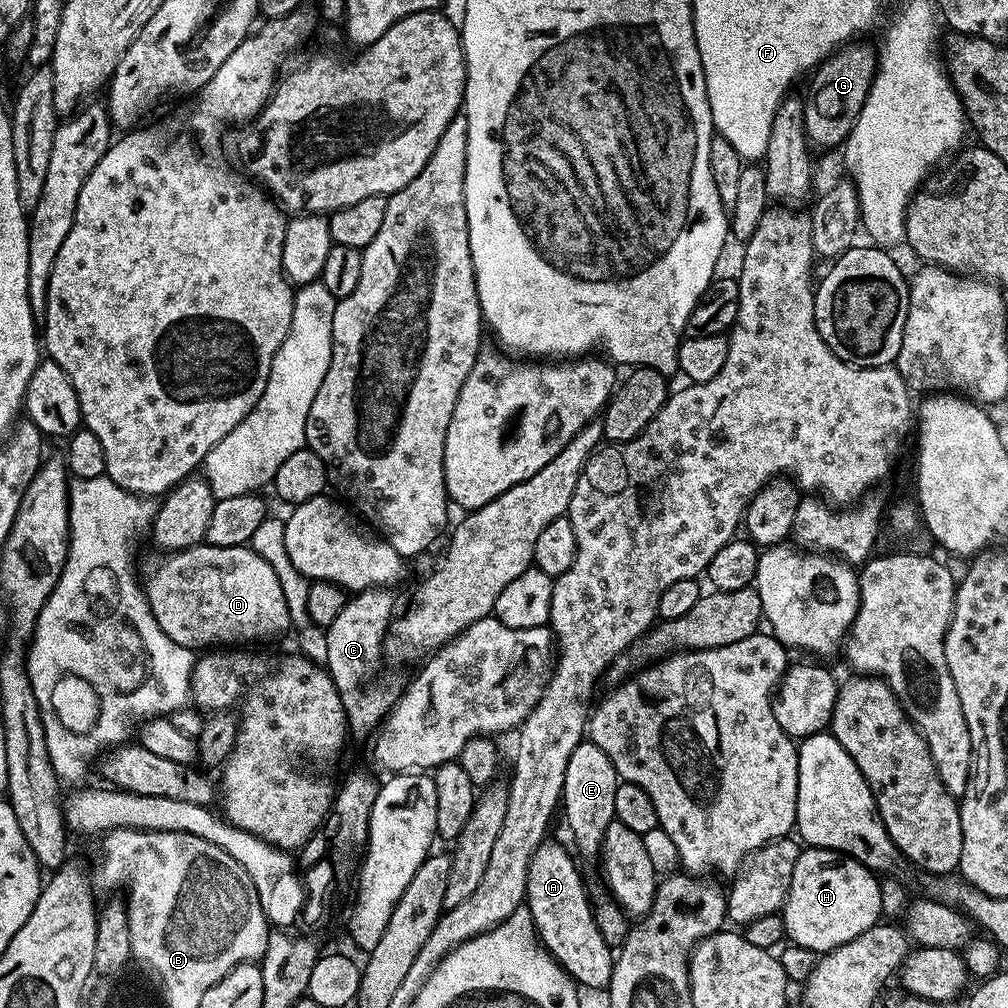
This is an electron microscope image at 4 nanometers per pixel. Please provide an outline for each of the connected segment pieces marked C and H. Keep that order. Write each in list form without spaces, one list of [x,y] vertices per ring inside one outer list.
[[[387,587],[357,591],[351,598],[345,599],[342,614],[338,614],[338,618],[334,618],[332,625],[326,629],[323,663],[340,695],[347,727],[351,733],[353,730],[360,736],[371,737],[384,723],[384,717],[398,699],[398,688],[376,680],[376,671],[382,661],[382,645],[394,616],[392,596],[388,592],[391,591]]]
[[[805,847],[794,866],[794,874],[790,878],[790,890],[782,909],[787,939],[793,945],[823,954],[842,946],[843,943],[850,942],[851,939],[858,938],[864,930],[881,923],[880,883],[877,873],[871,872],[866,865],[851,860],[841,852],[831,852],[829,848]]]

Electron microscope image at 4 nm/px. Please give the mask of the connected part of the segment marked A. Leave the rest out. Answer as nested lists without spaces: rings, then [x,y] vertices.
[[[552,838],[545,839],[534,850],[526,878],[526,907],[540,943],[556,963],[577,985],[604,990],[610,982],[614,948],[602,938],[602,930],[598,930],[593,901],[588,901],[584,880],[572,861],[573,853],[569,852]]]

